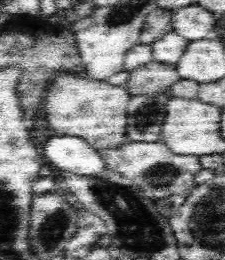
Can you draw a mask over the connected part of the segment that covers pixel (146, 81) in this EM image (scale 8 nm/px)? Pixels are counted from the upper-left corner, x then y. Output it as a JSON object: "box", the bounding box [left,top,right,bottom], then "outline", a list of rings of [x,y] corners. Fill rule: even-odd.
{"box":[124,61,180,95],"outline":[[[151,61],[143,65],[143,67],[138,67],[130,72],[130,76],[124,85],[129,92],[129,95],[137,94],[154,94],[157,92],[169,92],[170,85],[173,85],[180,77],[177,71],[175,71],[175,66],[171,64],[162,64],[161,62]]]}

